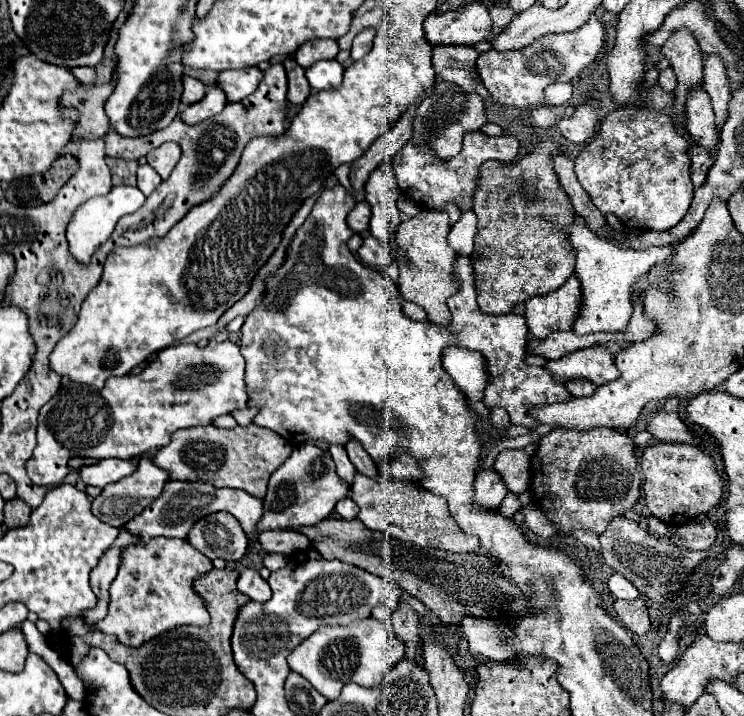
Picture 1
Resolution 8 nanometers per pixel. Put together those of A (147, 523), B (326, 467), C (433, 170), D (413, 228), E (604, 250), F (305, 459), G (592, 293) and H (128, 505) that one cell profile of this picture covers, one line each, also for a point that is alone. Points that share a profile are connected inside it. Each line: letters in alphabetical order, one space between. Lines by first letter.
A
B F
C
D
E G
H

